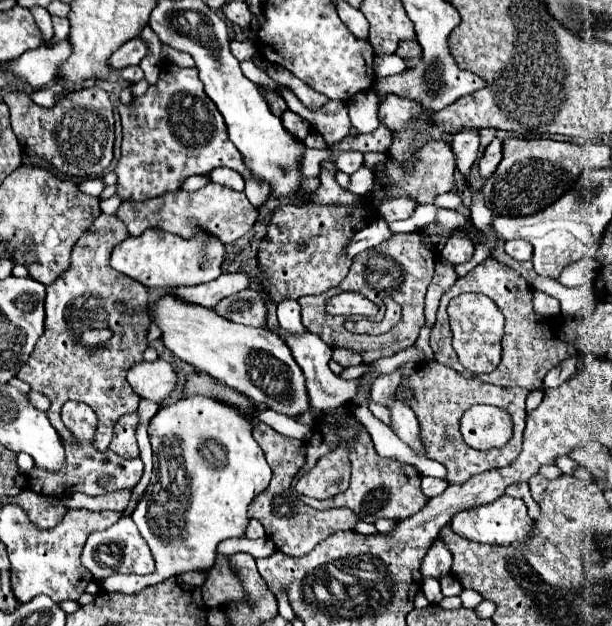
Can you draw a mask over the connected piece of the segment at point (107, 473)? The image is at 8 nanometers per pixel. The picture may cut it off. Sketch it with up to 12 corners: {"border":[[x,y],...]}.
{"border":[[68,401],[74,435],[62,471],[30,469],[28,487],[46,497],[134,489],[140,459],[94,449],[96,415]]}

